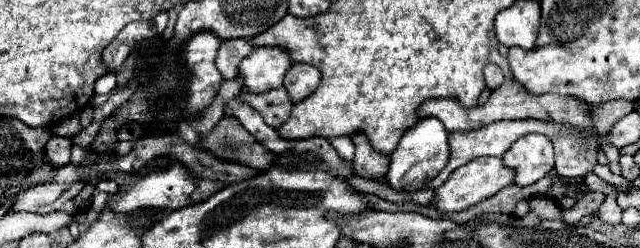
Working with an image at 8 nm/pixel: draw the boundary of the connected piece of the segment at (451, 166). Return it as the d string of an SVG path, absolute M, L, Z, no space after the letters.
M503 120L503 122L493 122L489 124L487 128L479 128L479 130L473 130L473 132L461 132L461 134L449 134L449 146L451 146L451 156L449 156L449 162L447 166L443 168L443 172L429 182L429 188L437 188L439 184L443 184L449 174L475 160L475 158L481 158L481 156L503 156L511 144L519 138L519 136L525 136L525 134L531 134L531 132L539 132L539 134L545 134L547 138L555 138L555 136L563 136L563 134L569 134L571 128L569 126L559 126L559 124L549 124L549 122L539 122L539 120Z

